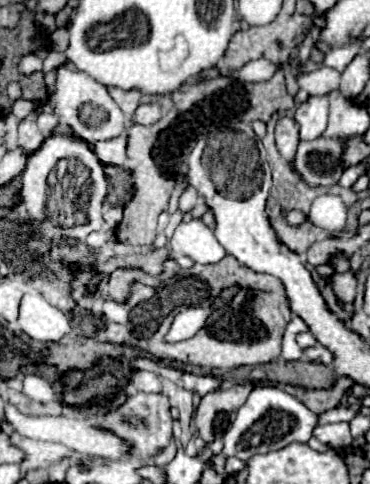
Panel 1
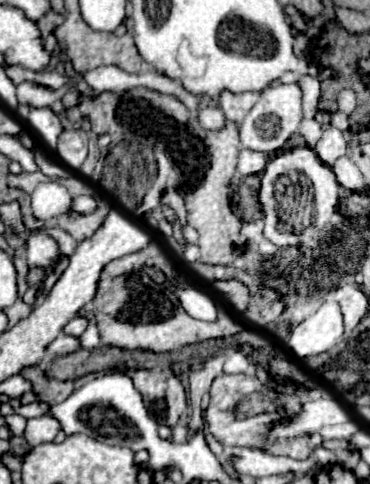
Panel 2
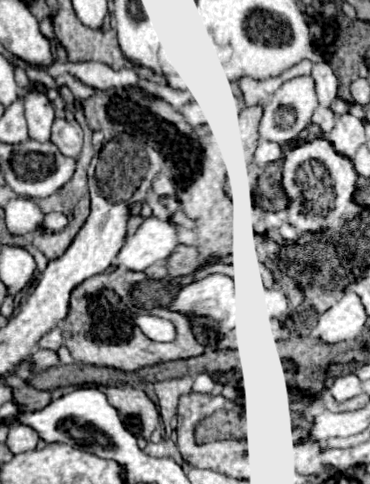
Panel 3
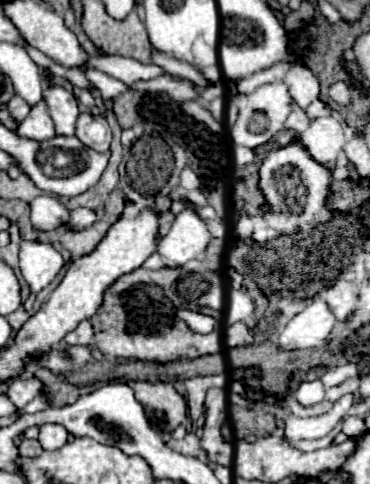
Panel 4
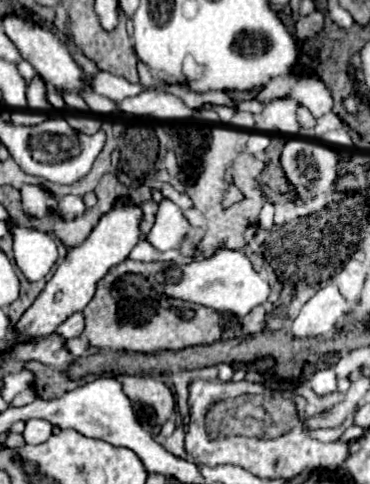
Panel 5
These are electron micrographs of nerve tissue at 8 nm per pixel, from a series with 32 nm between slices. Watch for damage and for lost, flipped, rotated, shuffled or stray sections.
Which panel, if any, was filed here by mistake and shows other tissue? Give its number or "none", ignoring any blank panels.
none

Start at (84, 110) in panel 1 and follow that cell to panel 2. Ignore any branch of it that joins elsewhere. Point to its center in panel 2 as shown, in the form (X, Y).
(275, 118)

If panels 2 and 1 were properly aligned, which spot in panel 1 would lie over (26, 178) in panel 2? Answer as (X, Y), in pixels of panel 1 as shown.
(353, 190)

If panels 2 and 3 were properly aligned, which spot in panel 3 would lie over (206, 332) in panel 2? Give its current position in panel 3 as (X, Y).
(169, 355)

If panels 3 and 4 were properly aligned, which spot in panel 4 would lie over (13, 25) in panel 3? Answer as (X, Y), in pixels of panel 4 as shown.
(36, 21)

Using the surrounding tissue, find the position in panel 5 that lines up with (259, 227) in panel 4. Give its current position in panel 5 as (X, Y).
(278, 211)

